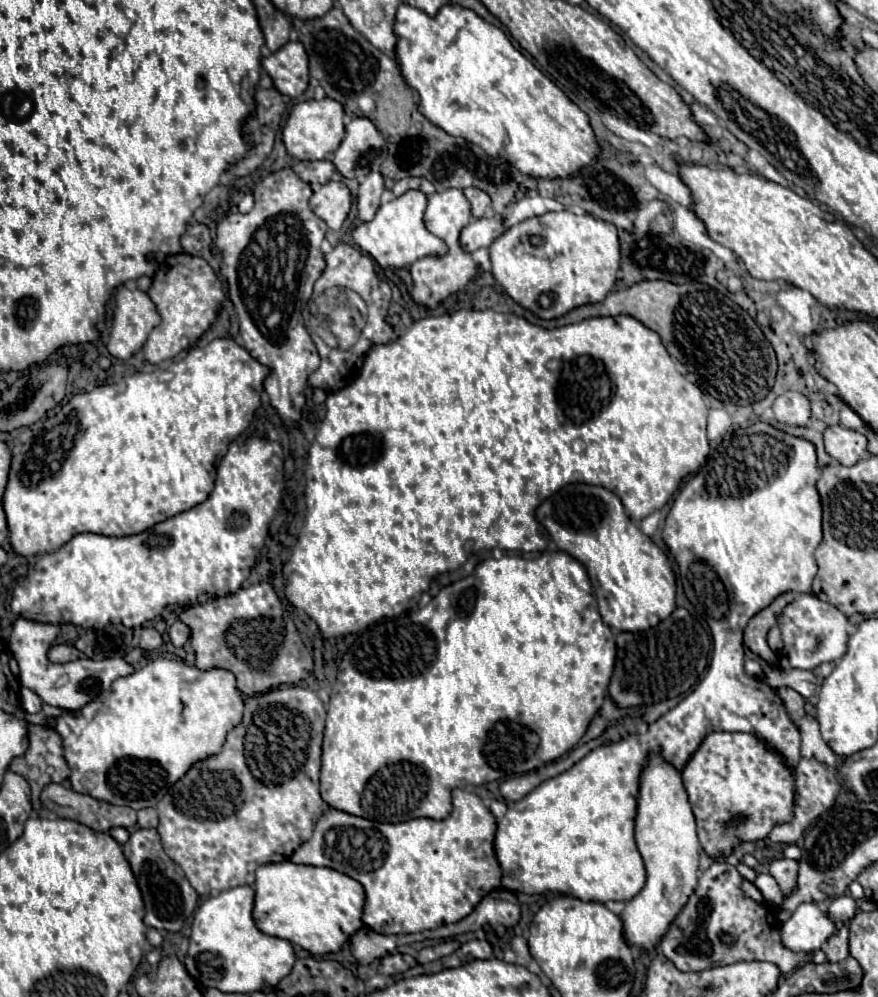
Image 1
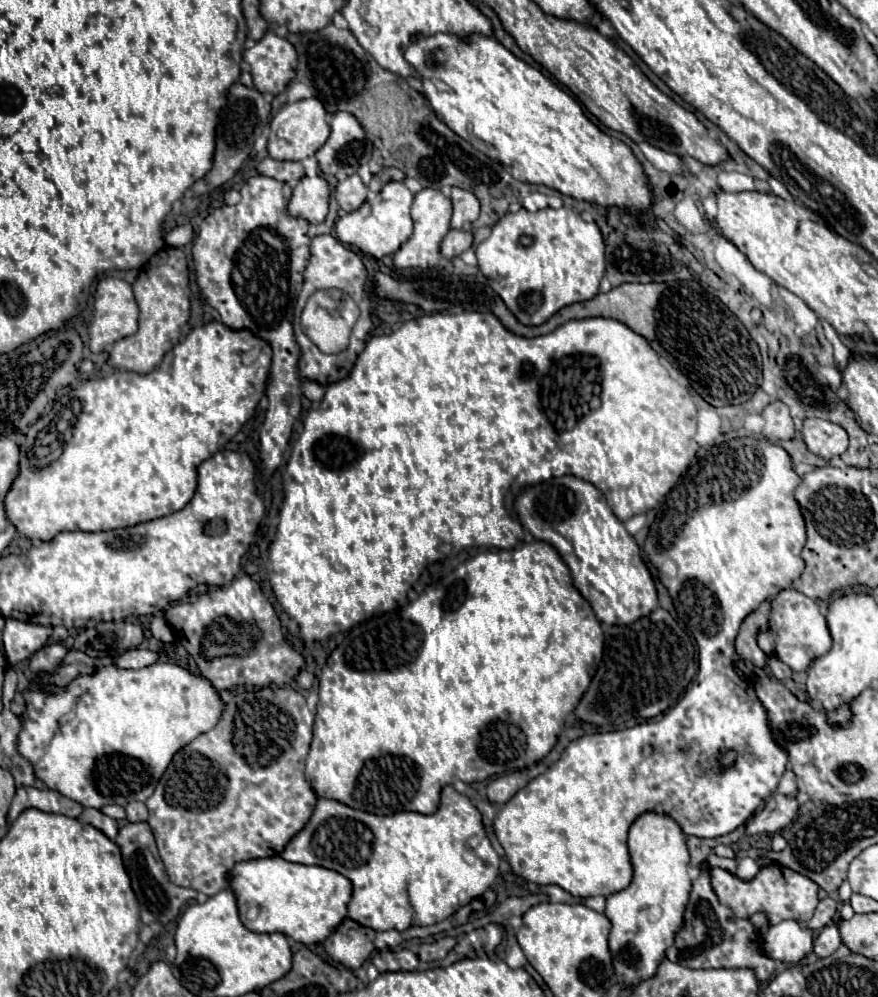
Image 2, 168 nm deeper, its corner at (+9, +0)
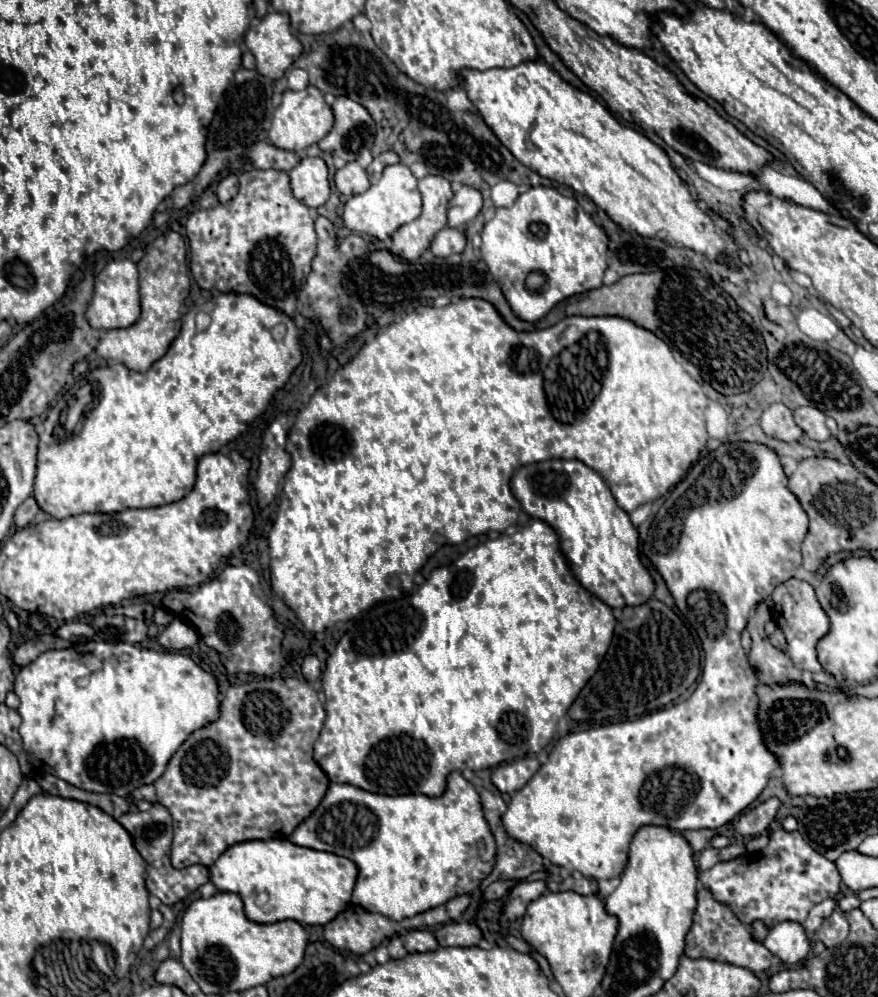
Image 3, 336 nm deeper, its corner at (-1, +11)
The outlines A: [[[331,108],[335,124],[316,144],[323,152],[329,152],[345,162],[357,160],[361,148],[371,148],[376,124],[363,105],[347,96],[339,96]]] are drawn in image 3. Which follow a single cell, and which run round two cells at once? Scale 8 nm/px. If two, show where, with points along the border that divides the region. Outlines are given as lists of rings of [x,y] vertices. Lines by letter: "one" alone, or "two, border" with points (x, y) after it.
A: one

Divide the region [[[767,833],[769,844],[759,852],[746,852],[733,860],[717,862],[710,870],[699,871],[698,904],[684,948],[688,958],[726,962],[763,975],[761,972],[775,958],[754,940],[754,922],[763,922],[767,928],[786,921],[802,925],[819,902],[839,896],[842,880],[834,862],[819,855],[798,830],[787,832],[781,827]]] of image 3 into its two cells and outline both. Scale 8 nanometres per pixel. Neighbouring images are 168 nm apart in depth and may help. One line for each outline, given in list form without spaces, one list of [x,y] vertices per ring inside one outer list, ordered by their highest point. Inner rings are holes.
[[[781,827],[767,833],[769,844],[759,852],[746,852],[733,860],[717,862],[710,870],[699,871],[699,886],[729,906],[742,924],[753,925],[760,921],[767,928],[773,928],[780,922],[790,921],[802,925],[819,902],[837,899],[841,875],[834,862],[819,855],[798,830],[787,832]]]
[[[698,887],[697,900],[692,926],[686,934],[684,955],[691,959],[707,958],[726,962],[763,975],[761,972],[767,970],[775,958],[762,943],[754,940],[752,925],[742,924],[735,913],[731,912],[729,906],[715,900],[707,888]]]

